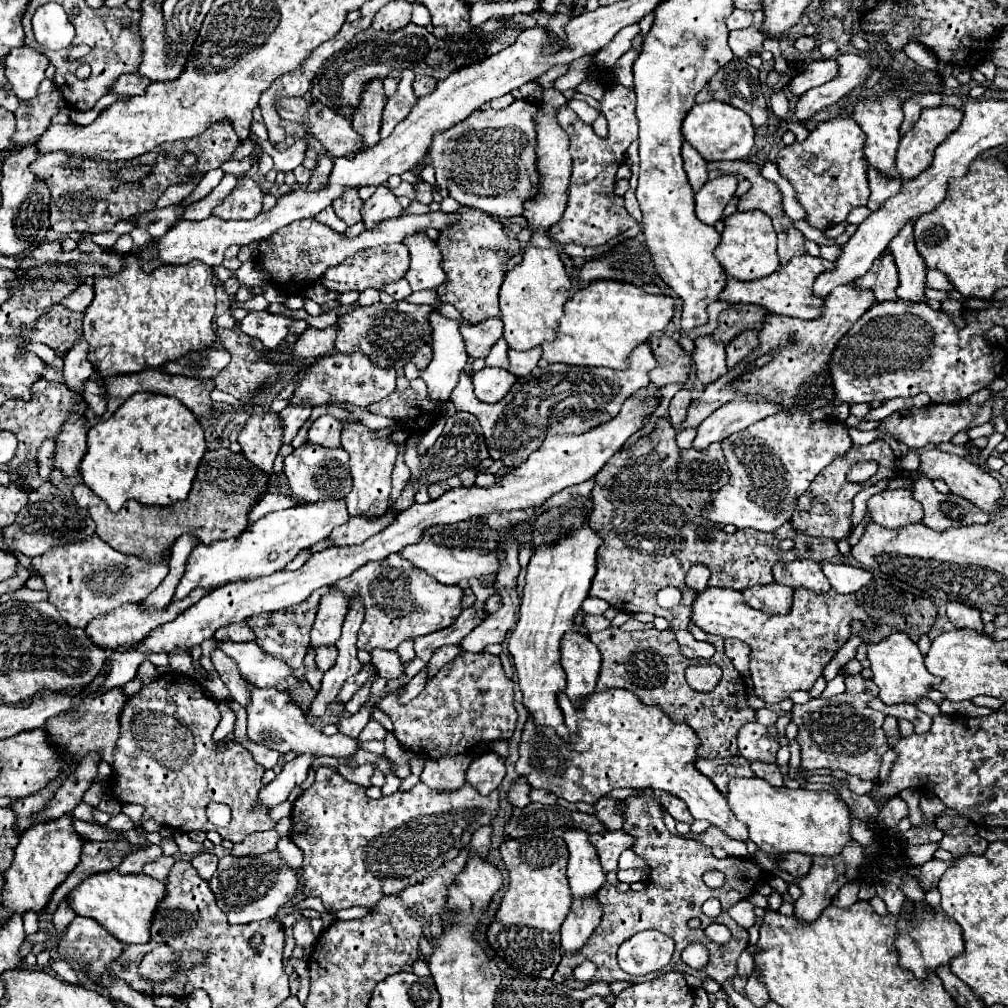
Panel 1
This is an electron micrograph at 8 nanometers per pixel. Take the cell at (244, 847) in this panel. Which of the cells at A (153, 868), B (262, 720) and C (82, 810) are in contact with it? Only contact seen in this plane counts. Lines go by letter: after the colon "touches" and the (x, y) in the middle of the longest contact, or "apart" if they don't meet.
A: apart
B: apart
C: apart

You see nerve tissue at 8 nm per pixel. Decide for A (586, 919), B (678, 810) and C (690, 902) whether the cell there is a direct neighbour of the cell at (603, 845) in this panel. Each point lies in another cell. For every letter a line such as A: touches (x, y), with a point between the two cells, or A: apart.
A: apart
B: apart
C: touches (631, 835)

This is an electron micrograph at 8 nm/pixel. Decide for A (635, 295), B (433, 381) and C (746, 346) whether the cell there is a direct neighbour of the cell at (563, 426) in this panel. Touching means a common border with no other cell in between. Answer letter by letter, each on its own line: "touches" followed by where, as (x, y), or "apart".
A: touches (601, 366)
B: touches (456, 385)
C: apart

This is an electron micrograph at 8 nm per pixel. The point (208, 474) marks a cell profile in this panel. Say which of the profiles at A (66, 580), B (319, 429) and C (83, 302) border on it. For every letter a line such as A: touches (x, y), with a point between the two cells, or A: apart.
A: touches (128, 554)
B: apart
C: apart

